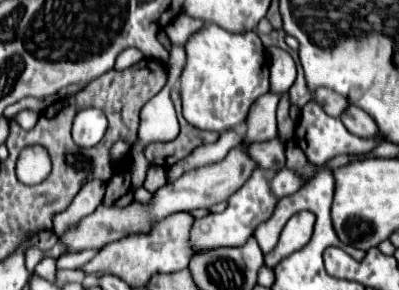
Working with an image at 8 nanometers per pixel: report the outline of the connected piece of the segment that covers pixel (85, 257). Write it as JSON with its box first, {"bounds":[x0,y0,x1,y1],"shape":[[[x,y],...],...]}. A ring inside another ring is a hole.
{"bounds":[57,249,98,269],"shape":[[[86,249],[80,252],[65,254],[57,260],[57,269],[77,269],[94,258],[98,251],[96,249]]]}

